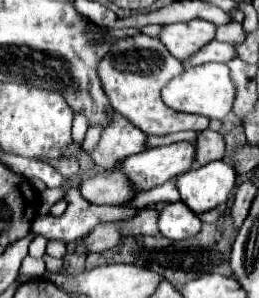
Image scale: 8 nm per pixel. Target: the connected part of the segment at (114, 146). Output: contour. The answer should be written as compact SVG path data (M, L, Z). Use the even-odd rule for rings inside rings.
M113 112L109 126L103 128L101 140L91 158L95 166L99 166L101 170L109 170L115 168L119 162L123 162L125 158L143 152L145 144L147 144L147 134L143 134L121 114Z

